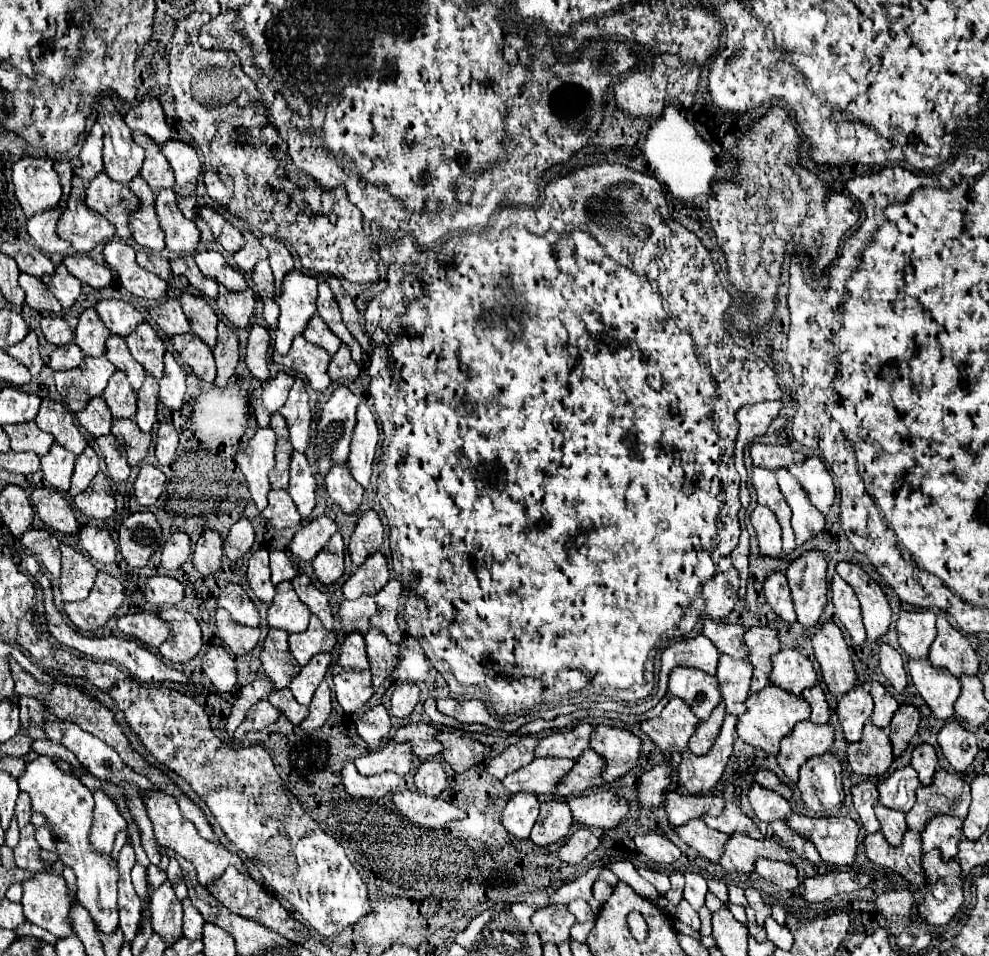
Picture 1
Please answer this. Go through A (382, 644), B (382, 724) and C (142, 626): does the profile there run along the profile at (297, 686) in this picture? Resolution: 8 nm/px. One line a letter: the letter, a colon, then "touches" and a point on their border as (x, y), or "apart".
A: apart
B: apart
C: apart

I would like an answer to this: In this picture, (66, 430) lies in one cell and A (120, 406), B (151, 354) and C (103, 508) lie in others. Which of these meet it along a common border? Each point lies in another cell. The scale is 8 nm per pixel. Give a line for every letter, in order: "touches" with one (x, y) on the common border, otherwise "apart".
A: apart
B: apart
C: apart

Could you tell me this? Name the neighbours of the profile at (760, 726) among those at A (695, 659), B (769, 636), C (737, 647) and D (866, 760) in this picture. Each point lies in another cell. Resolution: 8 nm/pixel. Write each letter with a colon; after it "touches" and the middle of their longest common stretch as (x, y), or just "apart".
A: apart
B: touches (761, 689)
C: apart
D: apart

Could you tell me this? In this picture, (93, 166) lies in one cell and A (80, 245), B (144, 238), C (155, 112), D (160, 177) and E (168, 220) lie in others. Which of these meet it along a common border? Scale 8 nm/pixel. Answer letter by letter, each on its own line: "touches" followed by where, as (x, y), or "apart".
A: touches (81, 178)
B: apart
C: apart
D: apart
E: apart

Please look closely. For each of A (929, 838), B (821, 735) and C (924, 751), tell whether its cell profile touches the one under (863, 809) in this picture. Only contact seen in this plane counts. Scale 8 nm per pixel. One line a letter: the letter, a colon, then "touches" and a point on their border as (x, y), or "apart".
A: apart
B: apart
C: apart

